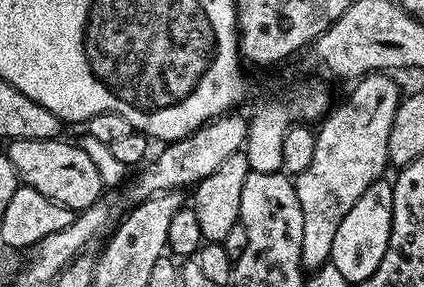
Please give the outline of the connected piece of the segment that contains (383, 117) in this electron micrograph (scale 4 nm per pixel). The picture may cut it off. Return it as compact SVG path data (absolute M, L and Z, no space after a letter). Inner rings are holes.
M368 73L354 84L355 87L348 93L347 99L334 104L326 112L320 126L315 132L317 137L317 149L313 152L313 162L305 173L294 176L293 182L297 201L301 201L301 213L305 217L305 237L301 237L301 257L304 268L318 269L324 267L331 258L333 249L333 236L337 234L337 228L353 205L357 205L357 197L373 185L375 179L384 178L385 170L389 167L389 135L393 128L394 115L400 105L401 93L394 83L392 76L387 73Z

